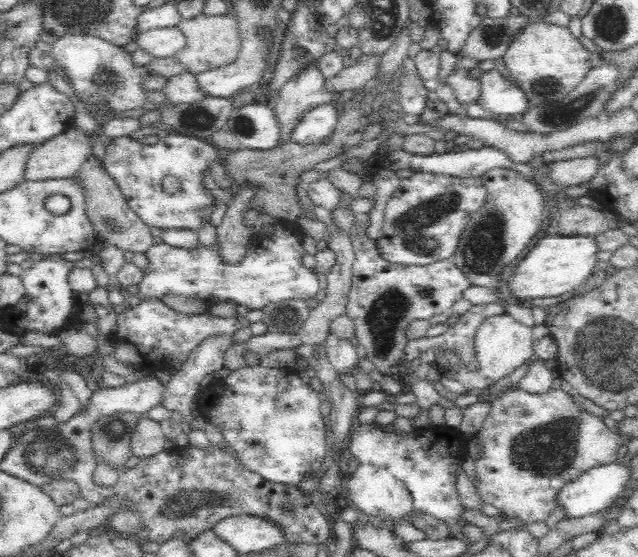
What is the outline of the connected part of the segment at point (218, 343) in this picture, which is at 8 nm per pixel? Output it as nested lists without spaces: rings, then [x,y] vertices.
[[[231,337],[208,338],[191,351],[186,361],[183,362],[182,369],[179,369],[171,375],[165,387],[160,406],[164,407],[164,409],[170,413],[172,413],[172,411],[179,411],[187,429],[205,430],[206,418],[200,417],[198,421],[194,421],[194,419],[192,419],[192,413],[190,412],[190,404],[194,401],[196,393],[198,393],[198,389],[201,387],[200,381],[202,381],[206,375],[219,376],[225,373],[223,358],[225,351],[231,343],[233,343]]]

